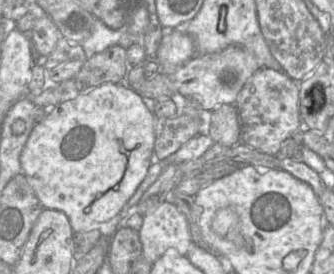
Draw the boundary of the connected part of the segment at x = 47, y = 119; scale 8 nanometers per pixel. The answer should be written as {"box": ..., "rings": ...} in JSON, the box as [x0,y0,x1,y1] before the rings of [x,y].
{"box":[20,83,154,232],"rings":[[[103,83],[86,92],[81,92],[77,97],[64,101],[48,111],[44,118],[35,124],[28,140],[20,154],[21,173],[23,173],[33,188],[36,196],[44,208],[60,210],[66,214],[74,232],[88,231],[88,226],[94,222],[105,223],[117,216],[135,193],[140,183],[145,178],[154,158],[154,113],[145,104],[145,99],[126,83]]]}

